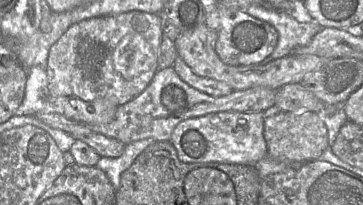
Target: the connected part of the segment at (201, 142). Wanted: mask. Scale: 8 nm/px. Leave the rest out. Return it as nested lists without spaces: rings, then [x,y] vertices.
[[[222,111],[181,121],[173,130],[171,143],[177,150],[179,159],[184,163],[219,162],[255,166],[256,162],[267,155],[264,139],[264,112],[244,113]]]

